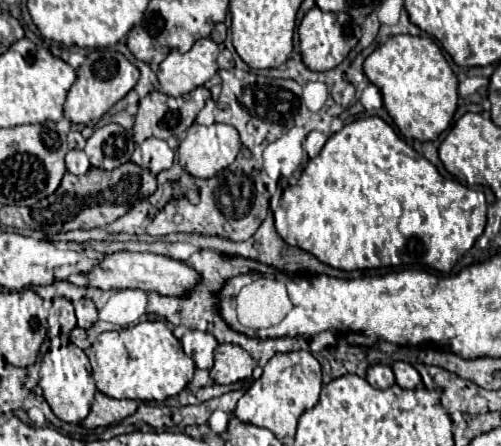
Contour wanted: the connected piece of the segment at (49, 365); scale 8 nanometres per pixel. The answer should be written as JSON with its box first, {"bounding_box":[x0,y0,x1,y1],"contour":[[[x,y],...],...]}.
{"bounding_box":[39,343,97,422],"contour":[[[73,343],[61,346],[57,350],[49,350],[41,360],[39,386],[43,388],[43,398],[51,406],[53,414],[63,422],[81,422],[89,414],[97,388],[95,388],[91,370],[87,368],[89,368],[89,358]]]}

